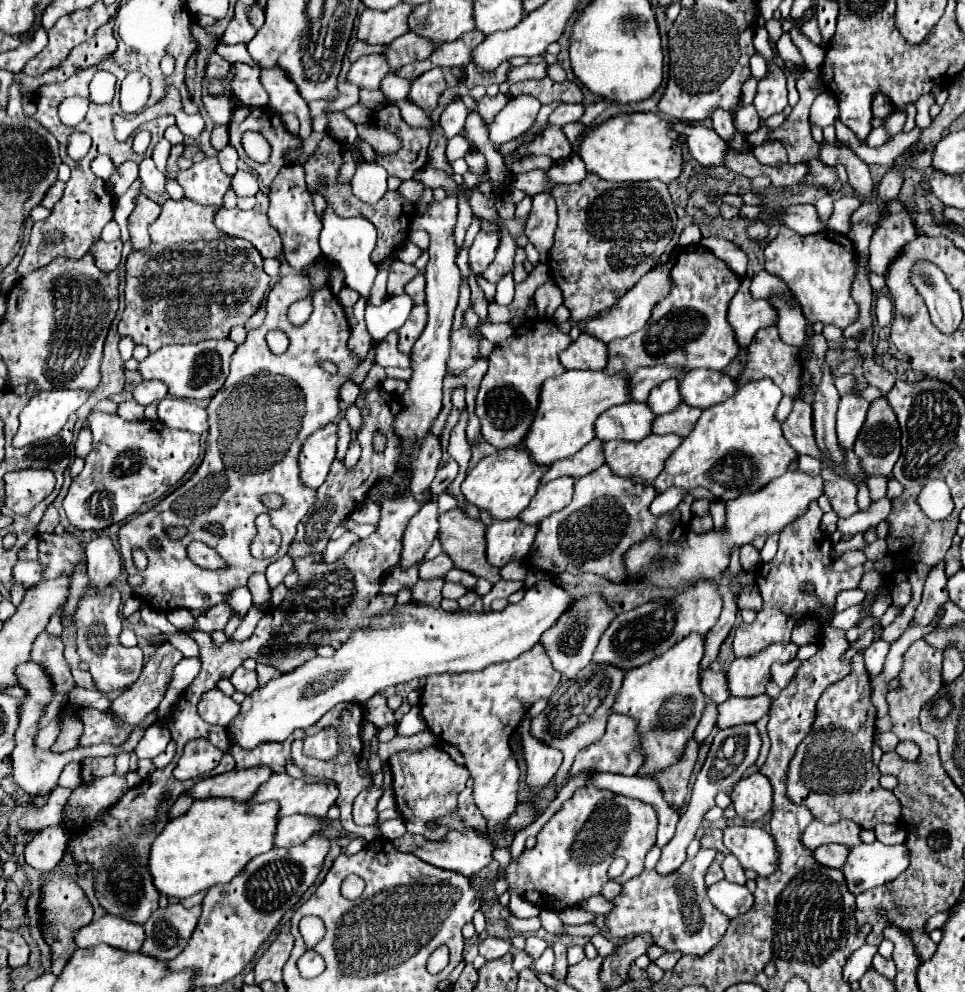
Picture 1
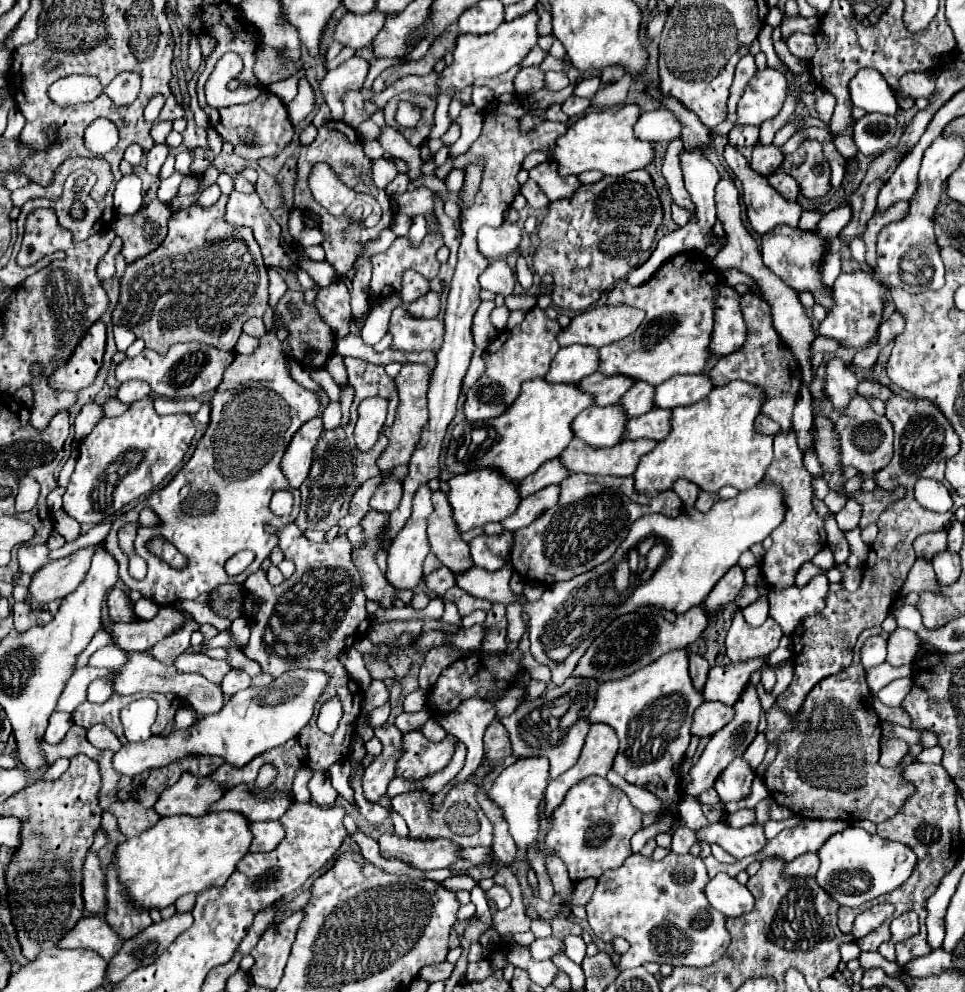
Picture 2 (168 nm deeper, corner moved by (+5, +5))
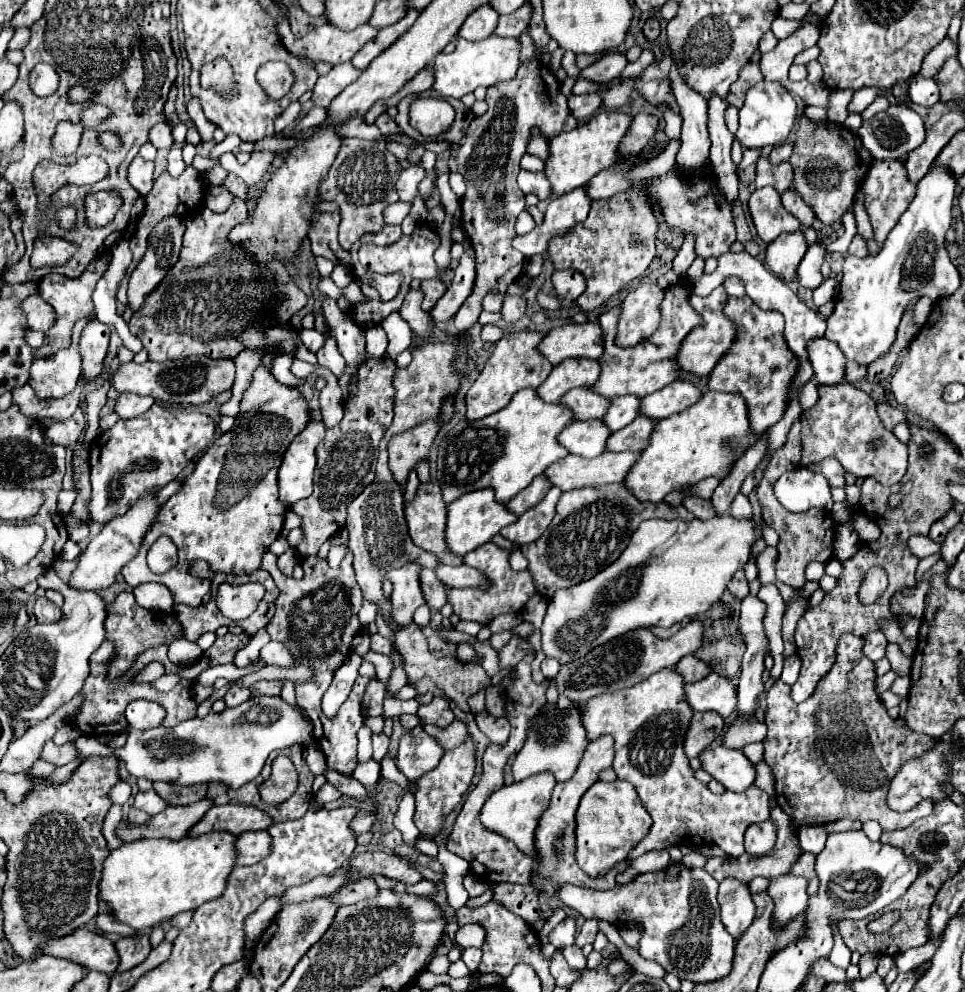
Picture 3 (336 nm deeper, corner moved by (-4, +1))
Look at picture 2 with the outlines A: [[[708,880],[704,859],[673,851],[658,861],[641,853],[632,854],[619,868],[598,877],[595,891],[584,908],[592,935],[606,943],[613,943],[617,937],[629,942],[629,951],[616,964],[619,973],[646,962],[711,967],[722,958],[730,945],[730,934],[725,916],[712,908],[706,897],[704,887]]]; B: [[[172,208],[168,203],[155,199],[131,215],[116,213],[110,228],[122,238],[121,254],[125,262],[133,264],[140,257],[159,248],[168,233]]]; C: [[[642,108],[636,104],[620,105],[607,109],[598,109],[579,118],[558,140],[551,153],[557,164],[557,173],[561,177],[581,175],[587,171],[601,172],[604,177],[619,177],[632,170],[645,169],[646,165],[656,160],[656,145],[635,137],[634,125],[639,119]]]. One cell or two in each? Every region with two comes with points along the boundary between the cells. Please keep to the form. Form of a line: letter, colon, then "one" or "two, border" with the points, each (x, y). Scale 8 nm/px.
A: one
B: one
C: one

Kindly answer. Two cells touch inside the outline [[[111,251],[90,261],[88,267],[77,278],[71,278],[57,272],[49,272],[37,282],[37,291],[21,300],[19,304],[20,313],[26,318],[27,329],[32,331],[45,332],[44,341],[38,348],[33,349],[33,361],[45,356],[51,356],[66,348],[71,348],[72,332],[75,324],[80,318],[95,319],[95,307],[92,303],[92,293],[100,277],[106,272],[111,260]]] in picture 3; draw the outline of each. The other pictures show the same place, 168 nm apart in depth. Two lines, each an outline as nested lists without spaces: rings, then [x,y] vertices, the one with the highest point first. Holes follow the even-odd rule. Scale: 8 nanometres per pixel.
[[[110,250],[101,253],[101,255],[90,261],[88,267],[77,278],[71,278],[57,272],[49,272],[49,274],[40,277],[36,284],[37,291],[40,297],[52,306],[55,313],[55,321],[53,321],[53,326],[45,332],[43,343],[38,348],[33,349],[33,361],[45,356],[51,356],[53,353],[59,352],[59,350],[71,348],[72,332],[78,320],[88,317],[95,319],[95,307],[91,298],[92,293],[98,280],[106,272],[112,260],[112,255]]]
[[[33,291],[25,300],[21,300],[19,309],[26,318],[27,329],[47,332],[53,326],[55,321],[53,308],[40,297],[38,291]]]

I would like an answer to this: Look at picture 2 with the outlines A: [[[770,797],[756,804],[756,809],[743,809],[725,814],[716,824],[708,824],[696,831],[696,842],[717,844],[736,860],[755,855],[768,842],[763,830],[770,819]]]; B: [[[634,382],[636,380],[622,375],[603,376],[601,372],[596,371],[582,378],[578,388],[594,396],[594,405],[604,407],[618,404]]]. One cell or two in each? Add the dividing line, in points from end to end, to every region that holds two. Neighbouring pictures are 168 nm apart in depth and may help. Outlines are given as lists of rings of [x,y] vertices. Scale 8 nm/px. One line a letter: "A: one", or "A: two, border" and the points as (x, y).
A: two, border (756, 809), (754, 820), (741, 827), (732, 827), (726, 823), (719, 822)
B: one

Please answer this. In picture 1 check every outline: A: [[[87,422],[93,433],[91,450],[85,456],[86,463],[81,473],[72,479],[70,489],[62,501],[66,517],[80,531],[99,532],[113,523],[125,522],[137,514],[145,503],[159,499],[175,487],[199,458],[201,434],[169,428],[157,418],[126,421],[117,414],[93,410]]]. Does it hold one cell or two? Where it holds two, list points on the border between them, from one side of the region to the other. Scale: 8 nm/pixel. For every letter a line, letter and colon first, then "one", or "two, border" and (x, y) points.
A: one

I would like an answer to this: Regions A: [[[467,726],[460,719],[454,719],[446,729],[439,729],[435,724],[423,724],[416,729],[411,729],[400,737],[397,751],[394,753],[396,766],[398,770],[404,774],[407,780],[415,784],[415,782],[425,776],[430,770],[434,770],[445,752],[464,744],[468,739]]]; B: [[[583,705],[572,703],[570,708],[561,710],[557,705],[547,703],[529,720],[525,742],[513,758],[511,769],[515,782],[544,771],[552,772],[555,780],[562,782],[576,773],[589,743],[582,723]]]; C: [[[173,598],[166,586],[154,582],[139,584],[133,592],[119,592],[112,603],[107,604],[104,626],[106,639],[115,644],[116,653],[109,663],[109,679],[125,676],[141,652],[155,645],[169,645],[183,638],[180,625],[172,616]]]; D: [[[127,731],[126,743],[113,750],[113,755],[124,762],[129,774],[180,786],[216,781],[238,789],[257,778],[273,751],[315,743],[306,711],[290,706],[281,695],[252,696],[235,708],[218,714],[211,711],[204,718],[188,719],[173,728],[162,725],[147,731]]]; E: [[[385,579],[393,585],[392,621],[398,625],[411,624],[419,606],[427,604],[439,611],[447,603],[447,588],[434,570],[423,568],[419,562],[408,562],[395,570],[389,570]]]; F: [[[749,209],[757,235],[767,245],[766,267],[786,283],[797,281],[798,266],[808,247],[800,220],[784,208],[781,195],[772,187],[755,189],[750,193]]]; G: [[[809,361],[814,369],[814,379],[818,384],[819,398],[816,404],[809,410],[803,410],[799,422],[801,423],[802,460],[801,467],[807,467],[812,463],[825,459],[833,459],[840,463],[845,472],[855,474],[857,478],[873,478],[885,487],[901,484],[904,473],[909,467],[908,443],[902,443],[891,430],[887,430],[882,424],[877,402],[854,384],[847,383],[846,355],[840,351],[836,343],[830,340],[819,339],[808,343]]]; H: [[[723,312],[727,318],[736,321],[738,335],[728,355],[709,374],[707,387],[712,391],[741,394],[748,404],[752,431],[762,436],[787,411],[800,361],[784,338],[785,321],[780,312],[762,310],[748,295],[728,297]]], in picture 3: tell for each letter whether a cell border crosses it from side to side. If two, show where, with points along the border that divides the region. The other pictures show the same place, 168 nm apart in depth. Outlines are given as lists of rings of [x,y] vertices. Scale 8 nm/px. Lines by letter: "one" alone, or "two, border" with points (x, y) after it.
A: two, border (422, 725), (421, 727), (444, 752)
B: one
C: two, border (133, 592), (135, 600), (140, 605), (148, 609), (170, 613)
D: one
E: two, border (423, 568), (419, 573), (419, 581), (423, 598), (427, 603)
F: two, border (801, 230), (784, 231), (766, 244)
G: two, border (845, 382), (837, 386), (818, 385)
H: one

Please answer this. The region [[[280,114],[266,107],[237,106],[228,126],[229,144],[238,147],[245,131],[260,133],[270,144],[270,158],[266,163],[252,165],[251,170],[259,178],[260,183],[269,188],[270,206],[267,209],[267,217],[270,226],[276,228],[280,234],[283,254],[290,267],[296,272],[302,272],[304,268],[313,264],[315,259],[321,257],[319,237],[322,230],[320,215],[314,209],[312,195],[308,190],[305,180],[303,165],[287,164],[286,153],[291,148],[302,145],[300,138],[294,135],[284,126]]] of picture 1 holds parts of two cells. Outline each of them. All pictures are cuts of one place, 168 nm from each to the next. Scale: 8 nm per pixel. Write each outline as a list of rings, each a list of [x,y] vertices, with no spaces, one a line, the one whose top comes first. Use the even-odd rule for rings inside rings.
[[[237,106],[234,110],[234,114],[228,126],[229,132],[229,144],[238,147],[240,145],[240,139],[242,139],[245,131],[255,131],[260,133],[266,141],[270,144],[270,158],[266,163],[252,165],[251,170],[259,178],[260,183],[270,188],[270,184],[276,178],[276,174],[280,172],[280,169],[284,167],[286,163],[286,153],[291,148],[297,148],[302,145],[300,138],[294,135],[284,126],[280,114],[270,109],[270,106],[266,107],[250,107],[250,106]]]
[[[285,163],[270,184],[269,199],[267,217],[270,226],[276,228],[280,234],[283,257],[292,269],[302,272],[304,268],[313,264],[315,259],[321,257],[319,237],[322,230],[320,215],[314,209],[313,198],[306,184],[303,165]]]

